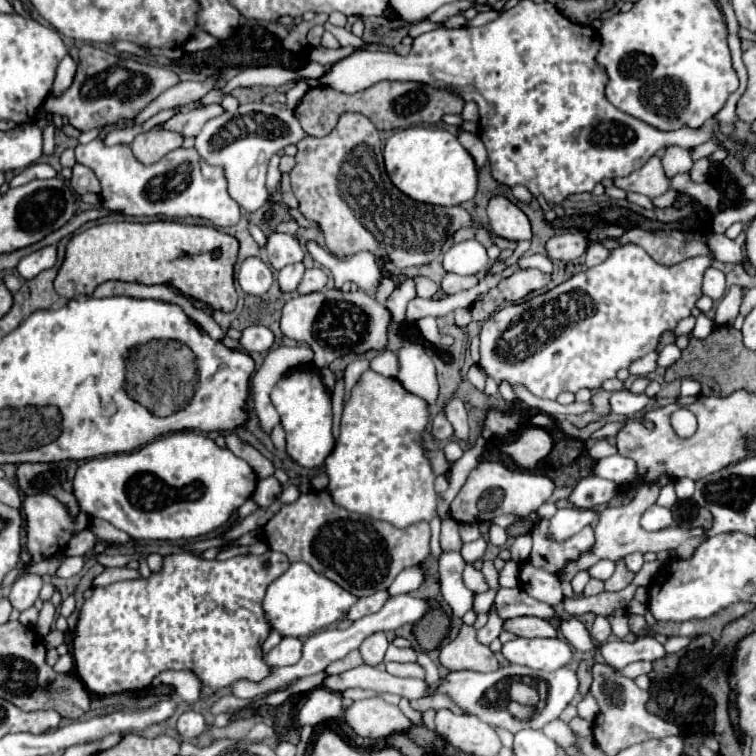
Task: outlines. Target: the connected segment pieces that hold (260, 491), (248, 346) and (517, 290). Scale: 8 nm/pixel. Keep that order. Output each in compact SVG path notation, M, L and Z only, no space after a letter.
M267 477L257 483L257 489L253 491L251 499L257 503L259 509L267 509L279 497L279 493L281 493L281 483L275 477Z
M251 325L251 327L247 327L247 329L243 331L243 335L241 335L239 341L241 341L243 349L249 351L249 353L253 353L253 351L263 351L263 353L267 353L267 351L273 347L275 337L273 337L271 329L263 327L263 325Z
M517 269L511 277L505 277L499 281L499 285L493 289L493 297L497 303L511 301L519 303L525 295L543 289L551 281L551 275L541 273L539 269Z

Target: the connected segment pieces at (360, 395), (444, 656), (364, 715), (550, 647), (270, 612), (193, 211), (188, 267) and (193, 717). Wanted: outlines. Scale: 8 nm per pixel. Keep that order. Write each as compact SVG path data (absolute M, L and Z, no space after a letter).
M367 369L353 387L351 399L343 409L341 435L333 453L325 459L325 471L329 475L329 495L333 497L333 501L345 507L347 511L387 521L399 529L437 517L439 495L433 487L435 475L421 449L421 435L427 425L427 419L427 403L421 397L405 391L397 379L389 379Z
M463 625L457 633L457 637L441 647L439 663L449 669L449 671L459 671L459 669L469 669L469 671L479 671L479 673L489 673L495 671L497 657L491 653L489 647L481 645L475 639L475 627Z
M381 697L353 701L353 705L345 711L345 721L359 737L369 739L385 739L413 727L411 719L407 719L399 707L383 701Z
M537 637L537 639L511 639L503 645L503 657L509 663L525 665L531 669L543 669L543 671L555 671L569 663L571 659L571 647L565 639L549 639L549 637Z
M297 561L291 563L291 567L269 585L263 601L263 611L271 629L277 631L281 637L287 635L309 637L315 631L343 619L355 601L357 601L355 595L341 589L337 583L329 581L327 577L315 573L307 563Z
M95 139L87 145L75 147L77 163L95 171L101 181L101 207L111 213L127 217L155 217L165 215L169 219L201 217L215 227L231 227L239 221L239 205L227 193L227 181L221 167L207 165L195 149L175 149L155 165L141 165L135 161L129 145L105 147Z
M153 221L153 223L103 223L89 227L71 237L67 243L65 261L55 277L55 291L61 297L75 299L79 295L91 295L97 285L105 281L127 281L143 285L169 285L185 297L193 297L211 307L211 311L233 311L237 305L237 293L233 285L233 265L237 259L239 243L235 237L217 231L213 227L183 225L175 221Z
M185 711L185 713L177 719L177 733L179 733L181 739L185 739L185 741L197 739L203 731L205 731L205 721L203 721L203 715L201 715L201 713Z

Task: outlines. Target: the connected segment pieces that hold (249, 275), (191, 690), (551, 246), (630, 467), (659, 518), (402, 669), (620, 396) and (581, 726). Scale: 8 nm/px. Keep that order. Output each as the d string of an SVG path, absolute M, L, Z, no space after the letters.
M247 257L239 267L237 281L247 295L263 295L273 283L273 273L259 257Z
M163 671L154 678L150 687L163 684L173 687L175 694L181 697L187 705L193 705L199 701L201 683L191 671Z
M565 233L565 235L553 235L545 249L551 259L561 259L561 261L573 261L589 249L591 239L589 233Z
M611 455L611 457L599 459L593 465L593 475L601 477L601 479L609 479L621 487L631 485L637 479L635 461L629 457L621 457L621 455Z
M653 505L649 507L643 515L641 515L641 527L647 529L647 531L659 531L659 529L665 529L673 523L673 517L671 517L671 511L661 507L661 505Z
M387 663L385 669L397 677L419 677L419 679L423 679L423 667L419 663Z
M617 391L611 395L611 413L619 413L625 417L633 417L641 413L649 403L649 397L643 393L631 391Z
M579 717L571 719L571 721L569 721L569 727L571 727L577 735L581 735L581 737L591 737L591 735L593 735L593 723L583 721L583 719L579 719Z

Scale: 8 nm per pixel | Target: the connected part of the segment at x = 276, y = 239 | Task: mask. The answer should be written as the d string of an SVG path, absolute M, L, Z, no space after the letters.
M273 231L267 241L267 255L273 269L283 269L289 263L297 263L303 259L303 249L295 235Z

